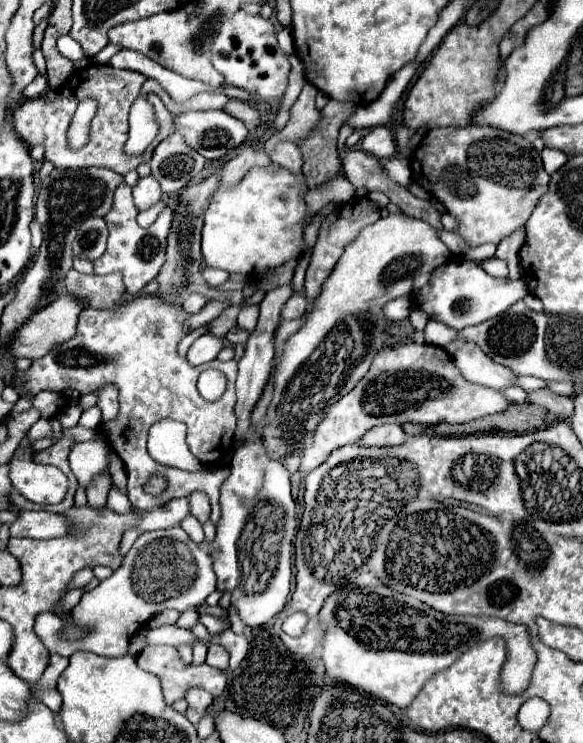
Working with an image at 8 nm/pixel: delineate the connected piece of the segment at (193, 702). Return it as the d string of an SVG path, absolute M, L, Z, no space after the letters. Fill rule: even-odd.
M192 688L192 690L188 690L186 700L188 700L186 718L190 718L190 720L192 720L192 724L196 726L196 724L198 724L198 720L208 712L208 708L210 708L210 704L212 704L212 700L214 700L214 698L212 698L212 696L210 696L210 692L206 692L206 690Z

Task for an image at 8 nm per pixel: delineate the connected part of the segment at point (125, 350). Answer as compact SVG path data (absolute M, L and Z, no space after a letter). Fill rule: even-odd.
M138 296L130 302L120 304L114 310L92 310L86 308L80 318L78 318L78 332L72 340L68 340L66 344L54 348L50 354L38 358L32 362L32 366L24 372L24 382L30 390L64 390L64 380L78 380L78 368L94 368L92 370L92 382L94 384L116 384L120 390L120 412L118 412L118 420L110 420L110 424L100 426L102 434L108 438L110 446L114 448L114 452L120 456L120 460L126 466L126 474L128 474L127 496L132 506L140 508L140 510L152 510L158 508L162 504L166 504L168 500L174 498L182 498L184 494L190 494L194 490L204 490L208 492L208 488L212 488L212 484L218 484L216 480L198 480L198 474L190 474L190 472L180 472L168 466L158 464L156 460L150 458L150 454L146 452L146 438L148 438L148 430L150 426L160 420L170 416L173 419L184 419L187 426L186 442L192 454L200 460L200 462L216 462L224 456L230 454L232 450L232 442L234 442L234 428L236 428L236 416L234 416L234 400L236 400L236 390L234 390L234 382L236 382L236 360L230 362L220 362L220 360L212 360L208 362L208 368L218 368L228 376L228 390L224 392L222 400L218 402L206 402L200 392L196 390L196 380L200 376L202 370L206 370L206 366L190 366L186 358L182 358L178 354L178 344L184 336L190 334L190 330L184 326L188 318L188 312L180 306L180 304L172 304L166 302L158 296ZM150 474L166 474L170 476L170 490L166 490L162 496L148 496L144 492L144 482L150 478Z

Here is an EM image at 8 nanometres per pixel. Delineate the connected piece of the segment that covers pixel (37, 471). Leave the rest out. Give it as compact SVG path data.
M28 438L20 442L10 458L10 480L16 492L40 504L58 504L68 490L68 478L60 468L34 462L34 448Z

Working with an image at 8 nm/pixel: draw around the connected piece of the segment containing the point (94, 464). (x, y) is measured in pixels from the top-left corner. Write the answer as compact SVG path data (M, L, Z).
M90 440L84 446L76 444L70 452L70 468L80 486L86 490L96 476L110 476L110 448L106 440Z

